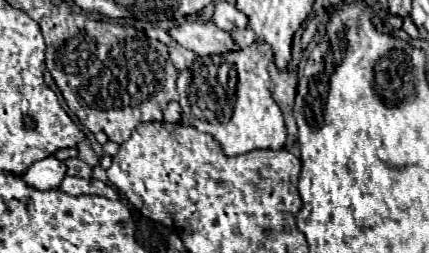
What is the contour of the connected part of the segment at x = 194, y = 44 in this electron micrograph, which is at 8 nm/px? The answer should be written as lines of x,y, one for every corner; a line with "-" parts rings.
180,21
168,29
168,35
196,55
214,55
236,49
230,35
216,27
214,21

